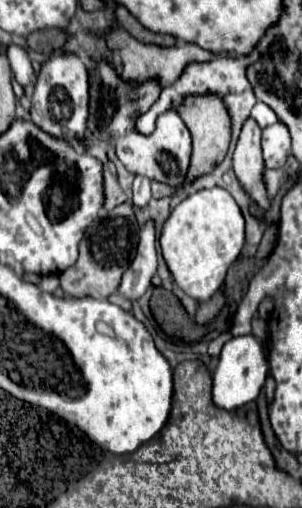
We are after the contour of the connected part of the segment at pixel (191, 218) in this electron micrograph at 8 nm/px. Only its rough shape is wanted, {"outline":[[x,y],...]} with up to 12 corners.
{"outline":[[224,188],[198,190],[160,234],[174,282],[198,302],[224,284],[244,218]]}

